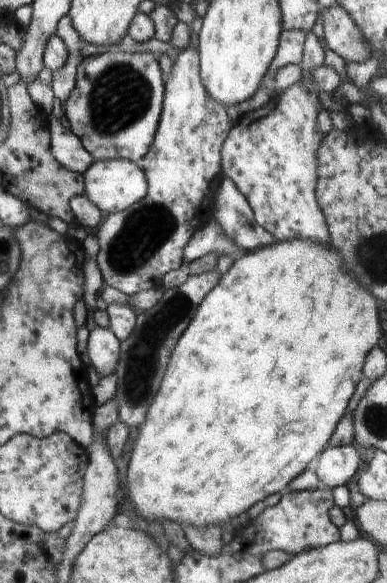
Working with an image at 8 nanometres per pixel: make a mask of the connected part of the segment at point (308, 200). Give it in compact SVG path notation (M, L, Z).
M320 65L312 71L314 87L296 83L288 87L282 95L277 96L273 105L266 103L262 106L262 113L254 113L252 121L246 113L233 125L228 137L224 140L221 151L221 178L230 179L238 191L244 195L248 205L252 208L256 223L264 228L275 242L288 239L308 239L320 245L331 245L330 233L326 218L316 201L316 183L318 183L318 147L326 133L318 128L318 114L320 101L316 95L318 91L333 93L343 83L332 65Z

